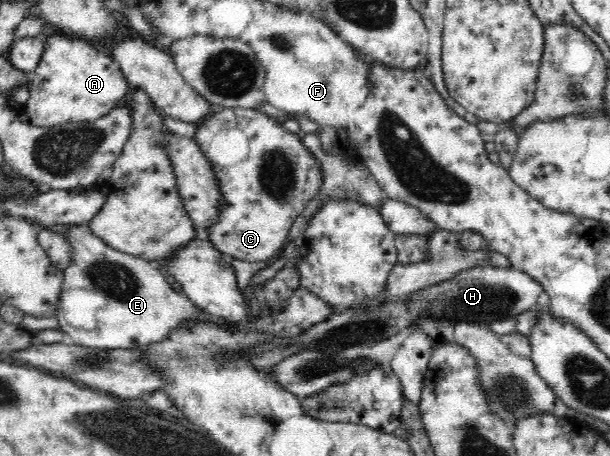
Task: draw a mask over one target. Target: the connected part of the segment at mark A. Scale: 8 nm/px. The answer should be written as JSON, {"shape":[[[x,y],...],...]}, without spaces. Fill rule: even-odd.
{"shape":[[[65,34],[48,36],[44,39],[44,51],[35,71],[35,76],[29,84],[29,98],[25,111],[31,124],[35,126],[55,126],[63,123],[94,121],[105,116],[115,108],[119,100],[125,98],[129,90],[128,81],[122,73],[120,64],[109,55],[101,54],[97,48],[77,36]]]}

